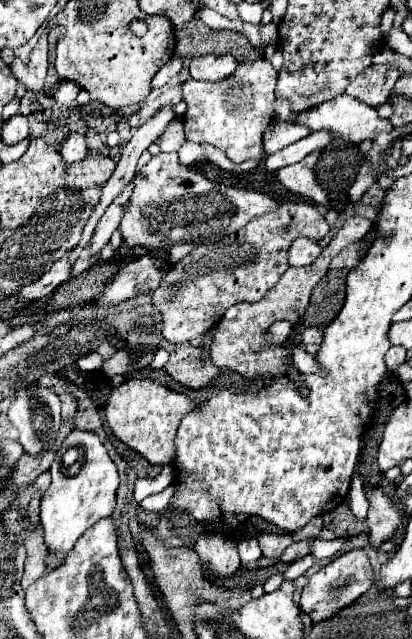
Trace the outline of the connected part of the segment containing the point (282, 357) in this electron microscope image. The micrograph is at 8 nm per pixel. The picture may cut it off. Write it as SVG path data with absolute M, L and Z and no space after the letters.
M350 217L344 221L344 225L334 233L334 237L330 239L330 243L322 249L322 253L318 255L318 259L314 261L314 265L308 267L290 267L278 281L278 285L274 285L274 289L270 289L260 301L254 303L236 303L230 309L226 309L222 321L218 323L218 335L212 341L212 349L210 349L210 359L214 361L216 367L226 367L232 369L244 377L254 377L254 375L276 375L276 373L286 373L288 371L288 349L286 345L268 345L262 341L262 333L274 323L274 321L282 321L288 319L292 323L300 323L302 315L308 307L310 301L310 293L314 289L314 285L326 275L328 271L328 263L330 259L344 249L348 243L352 241L360 241L366 237L366 233L370 231L372 223L364 217Z

